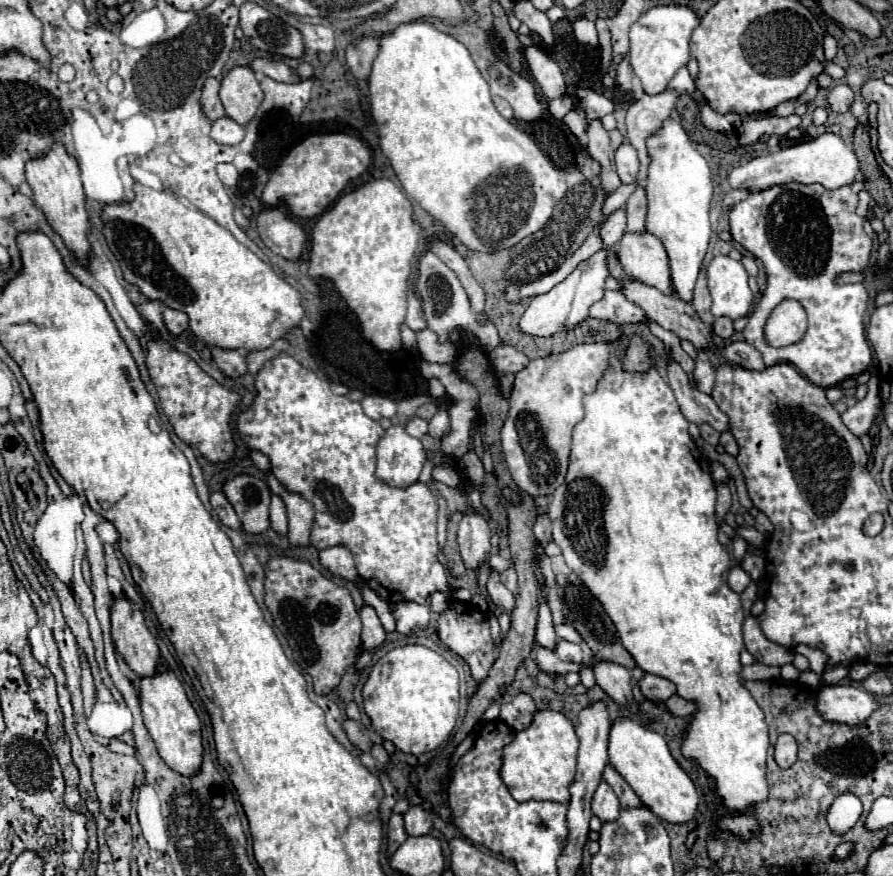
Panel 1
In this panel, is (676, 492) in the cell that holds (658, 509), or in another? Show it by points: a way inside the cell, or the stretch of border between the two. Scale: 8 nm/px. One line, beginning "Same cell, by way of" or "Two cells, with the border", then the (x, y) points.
Same cell, by way of (669, 502)

